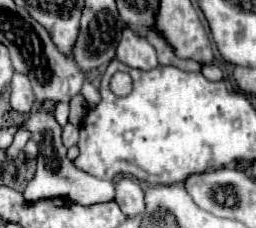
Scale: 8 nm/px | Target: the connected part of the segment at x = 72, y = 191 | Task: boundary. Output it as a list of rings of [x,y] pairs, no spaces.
[[[43,101],[41,107],[37,107],[19,127],[31,133],[33,141],[39,141],[39,159],[37,159],[37,171],[35,177],[29,181],[25,189],[25,199],[27,201],[39,201],[39,199],[53,199],[53,197],[67,197],[73,203],[79,205],[95,205],[95,203],[105,203],[113,201],[113,181],[105,181],[99,177],[93,177],[85,171],[79,171],[65,155],[65,145],[61,143],[61,125],[53,117],[53,107],[55,101]]]

